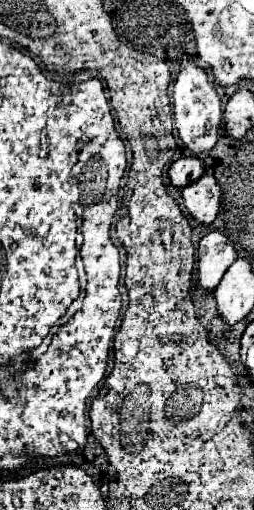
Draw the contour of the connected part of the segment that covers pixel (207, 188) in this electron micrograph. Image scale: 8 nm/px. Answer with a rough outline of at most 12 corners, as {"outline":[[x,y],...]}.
{"outline":[[206,173],[182,189],[186,209],[210,225],[220,209],[220,183]]}

